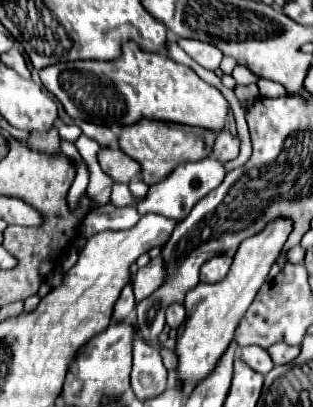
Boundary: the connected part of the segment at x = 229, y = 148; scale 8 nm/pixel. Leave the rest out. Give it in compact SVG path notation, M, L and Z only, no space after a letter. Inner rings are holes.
M224 131L222 135L216 137L214 141L214 147L212 147L212 157L220 163L226 163L226 161L232 161L238 157L238 151L240 151L240 141L238 137L232 137L230 131Z

